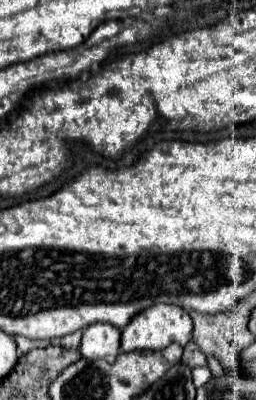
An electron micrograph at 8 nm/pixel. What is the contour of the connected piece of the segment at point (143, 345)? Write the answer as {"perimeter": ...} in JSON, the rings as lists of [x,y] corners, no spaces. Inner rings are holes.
{"perimeter":[[[152,305],[136,315],[122,329],[120,351],[136,349],[166,349],[172,343],[186,345],[192,339],[192,319],[176,305]]]}

